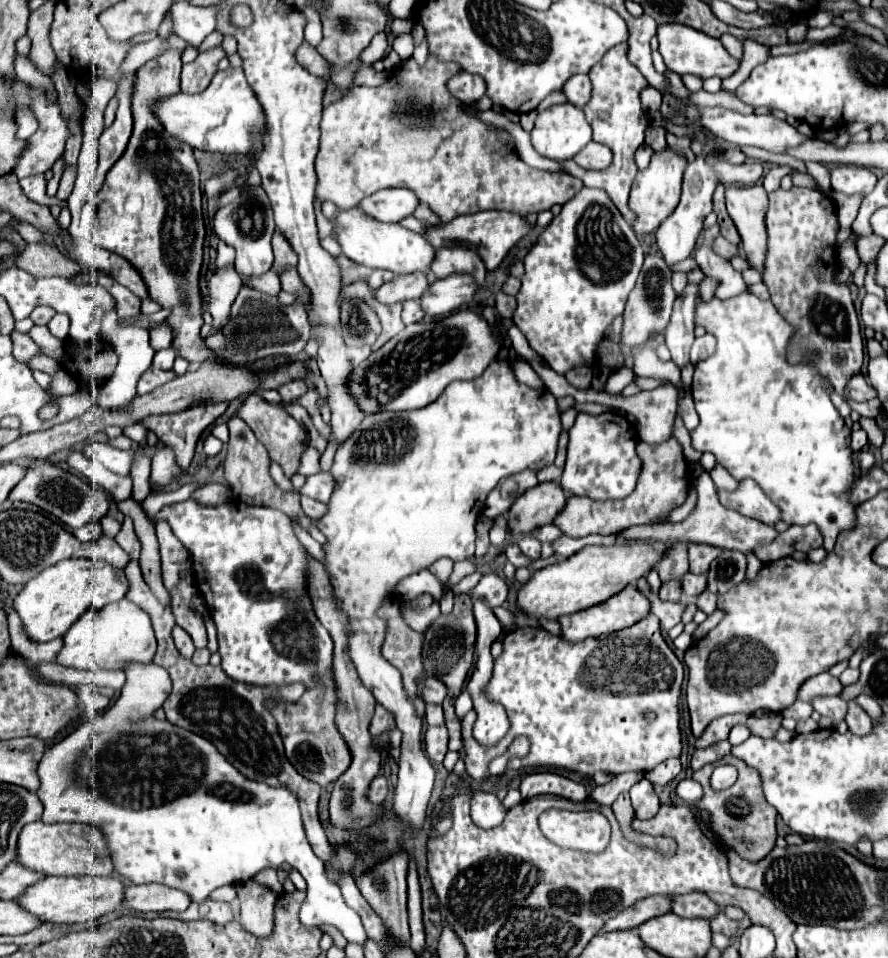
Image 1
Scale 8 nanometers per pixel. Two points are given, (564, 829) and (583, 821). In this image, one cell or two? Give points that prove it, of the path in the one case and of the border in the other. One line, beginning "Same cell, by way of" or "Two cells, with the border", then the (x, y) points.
Same cell, by way of (565, 829)

